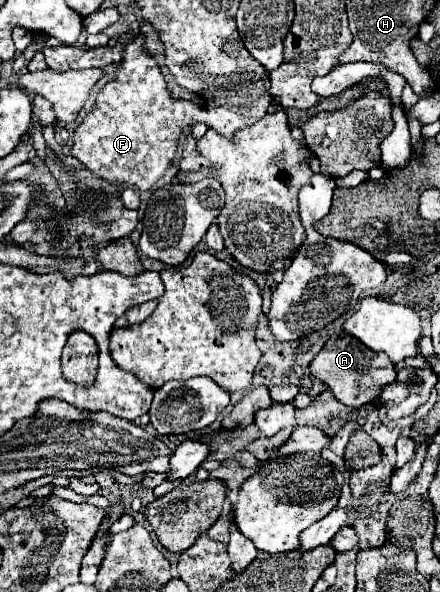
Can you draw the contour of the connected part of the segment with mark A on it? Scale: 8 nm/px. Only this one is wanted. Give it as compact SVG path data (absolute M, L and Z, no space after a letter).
M352 335L328 339L320 353L310 361L310 373L312 377L320 379L340 403L352 409L374 401L380 395L380 389L388 383L394 383L396 379L394 363L388 361L384 353L374 353L362 341L356 341L356 337Z

